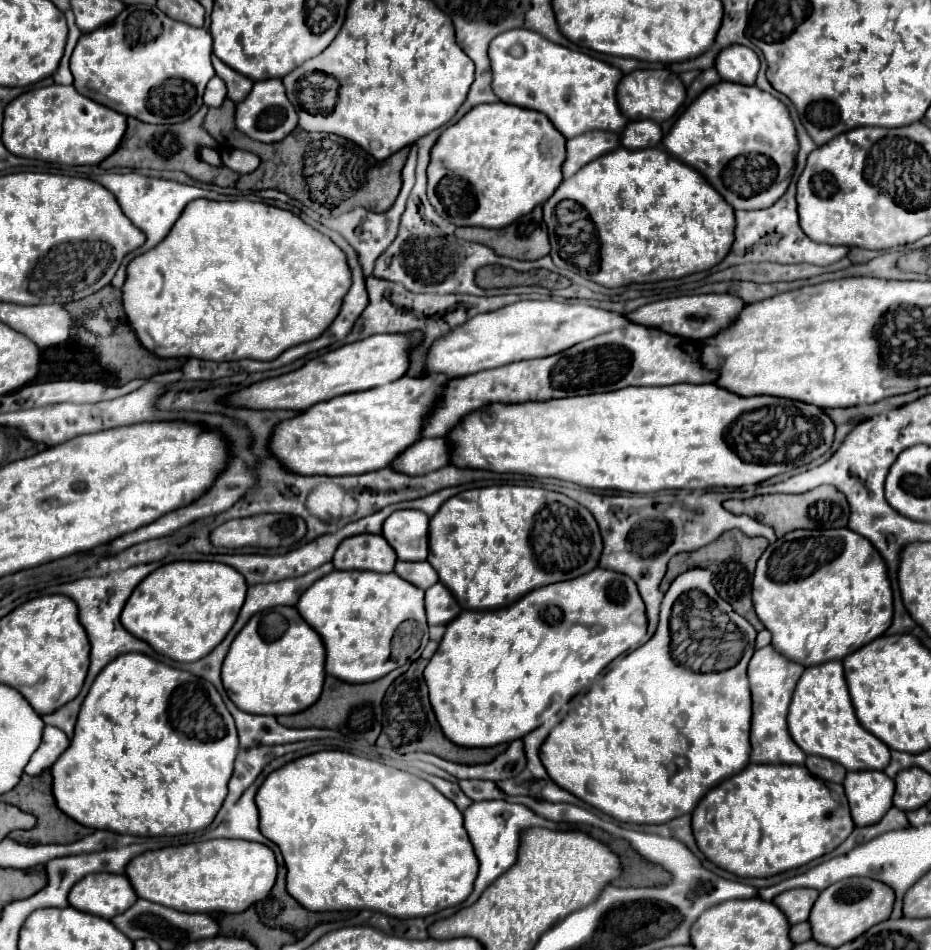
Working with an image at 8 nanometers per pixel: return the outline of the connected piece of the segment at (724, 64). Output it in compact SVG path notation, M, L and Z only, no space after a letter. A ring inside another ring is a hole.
M732 44L718 52L714 68L722 80L738 84L754 84L760 70L760 60L754 50L742 44Z

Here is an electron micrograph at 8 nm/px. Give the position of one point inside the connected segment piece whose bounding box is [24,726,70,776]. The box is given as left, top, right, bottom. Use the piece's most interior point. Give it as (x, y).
(54, 742)

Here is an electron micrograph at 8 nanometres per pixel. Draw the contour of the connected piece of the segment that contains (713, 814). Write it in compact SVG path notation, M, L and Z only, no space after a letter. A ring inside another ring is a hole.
M748 764L740 774L712 788L692 812L692 830L702 854L718 868L740 878L768 878L804 866L840 846L852 828L844 788L818 780L804 766L788 764Z

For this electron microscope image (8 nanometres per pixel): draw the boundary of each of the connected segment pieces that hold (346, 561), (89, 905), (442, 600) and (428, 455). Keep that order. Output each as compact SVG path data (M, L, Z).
M358 534L346 538L332 560L336 570L372 570L392 572L396 552L380 534Z
M90 874L74 884L68 894L72 908L88 914L98 914L106 920L118 912L126 912L134 904L136 894L126 876L118 874Z
M434 584L426 590L426 614L428 624L448 624L454 620L454 616L460 614L460 606L450 594L450 590L444 584Z
M424 438L406 448L392 464L394 472L402 472L408 476L422 476L426 472L434 472L442 466L450 464L450 448L444 438Z

